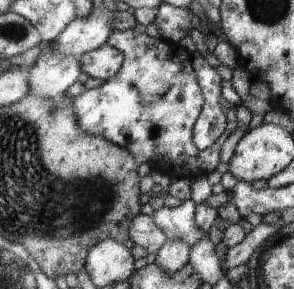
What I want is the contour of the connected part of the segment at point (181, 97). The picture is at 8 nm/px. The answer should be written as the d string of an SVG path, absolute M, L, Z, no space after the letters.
M134 29L114 31L110 35L109 43L125 54L124 64L118 74L102 86L85 90L81 95L74 97L74 109L79 118L80 128L85 133L103 136L118 146L126 147L138 164L148 164L154 170L168 174L171 179L197 180L208 172L214 172L218 168L224 142L236 128L240 127L242 121L238 117L238 108L232 105L225 106L223 111L228 117L227 132L206 150L200 150L196 146L195 124L203 112L205 96L193 66L194 53L178 44L162 38L151 38L148 34L138 33Z

